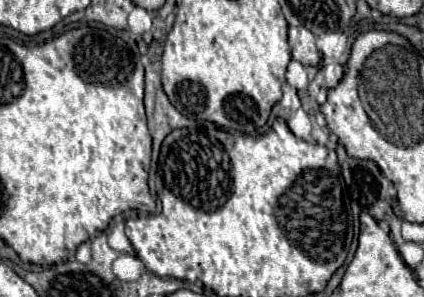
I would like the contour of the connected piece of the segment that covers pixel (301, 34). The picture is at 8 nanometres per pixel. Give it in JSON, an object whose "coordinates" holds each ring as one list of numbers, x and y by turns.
{"coordinates":[[290,27,292,59,302,65,320,65,320,53,316,49,316,37,306,27]]}

